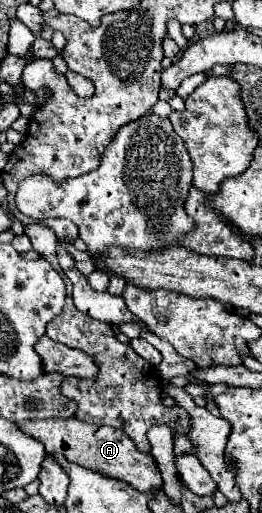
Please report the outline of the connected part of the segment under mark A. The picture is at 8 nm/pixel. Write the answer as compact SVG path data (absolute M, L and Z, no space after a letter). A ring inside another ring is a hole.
M76 418L68 420L28 420L20 424L20 430L40 440L48 454L64 454L70 462L94 468L106 476L118 478L142 492L154 492L162 488L162 476L156 460L150 452L140 452L126 432L112 426L94 426Z

